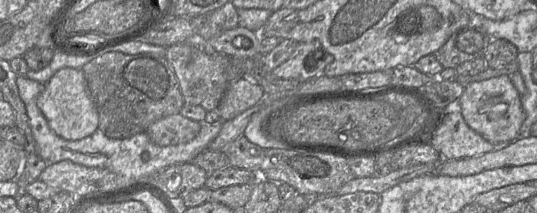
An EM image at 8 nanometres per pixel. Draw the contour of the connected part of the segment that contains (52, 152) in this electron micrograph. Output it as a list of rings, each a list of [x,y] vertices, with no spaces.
[[[17,76],[19,96],[25,105],[34,138],[34,152],[46,163],[51,165],[63,160],[69,160],[87,167],[109,169],[117,175],[130,178],[135,182],[148,181],[149,176],[156,176],[164,169],[177,164],[191,163],[203,151],[208,149],[207,143],[222,124],[200,122],[199,134],[190,142],[171,146],[158,146],[145,133],[138,134],[128,140],[113,139],[106,136],[100,129],[92,135],[80,140],[65,140],[56,135],[48,125],[47,119],[37,106],[37,99],[44,91],[45,84],[38,83],[26,76]]]

